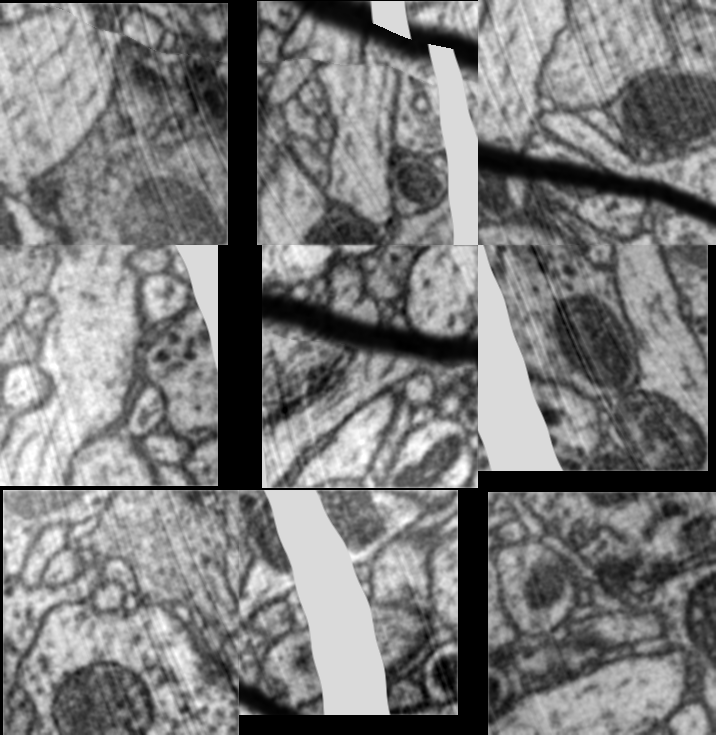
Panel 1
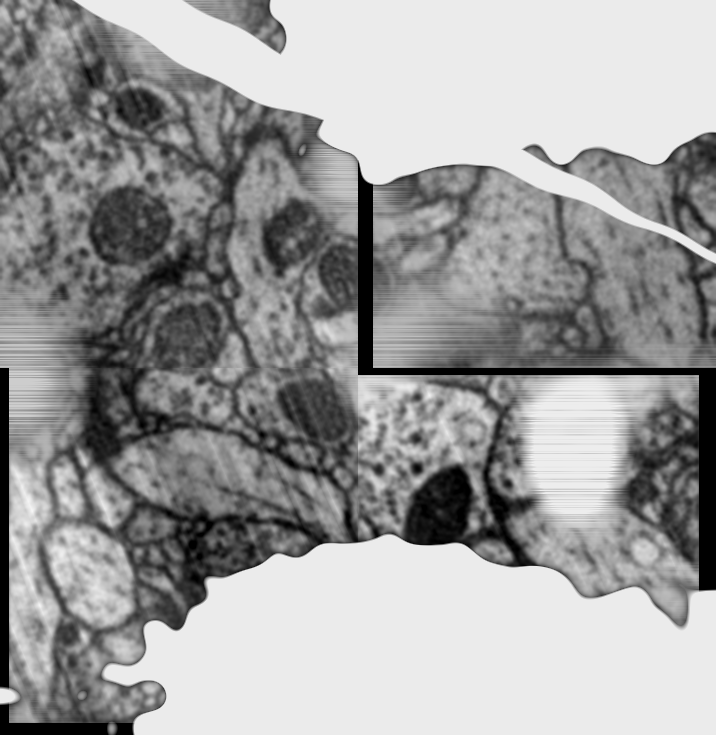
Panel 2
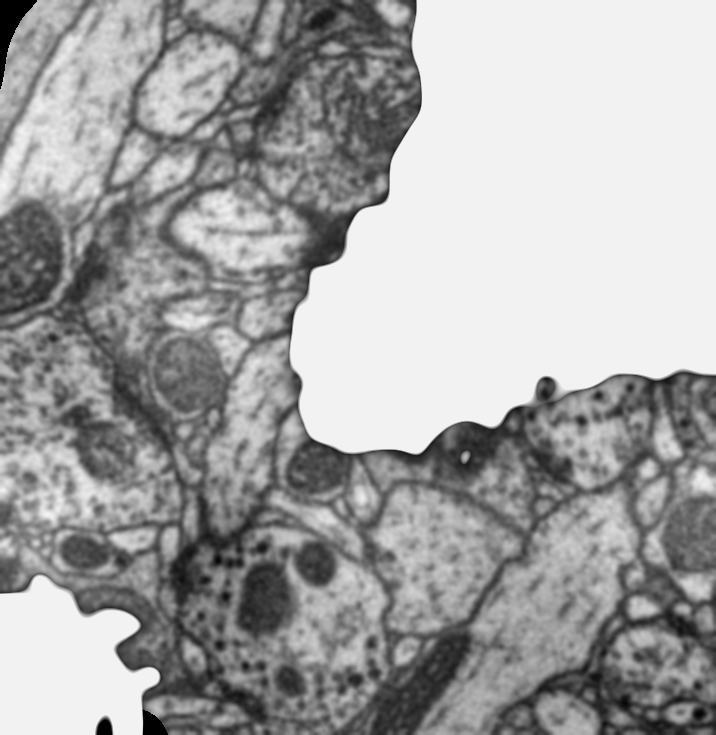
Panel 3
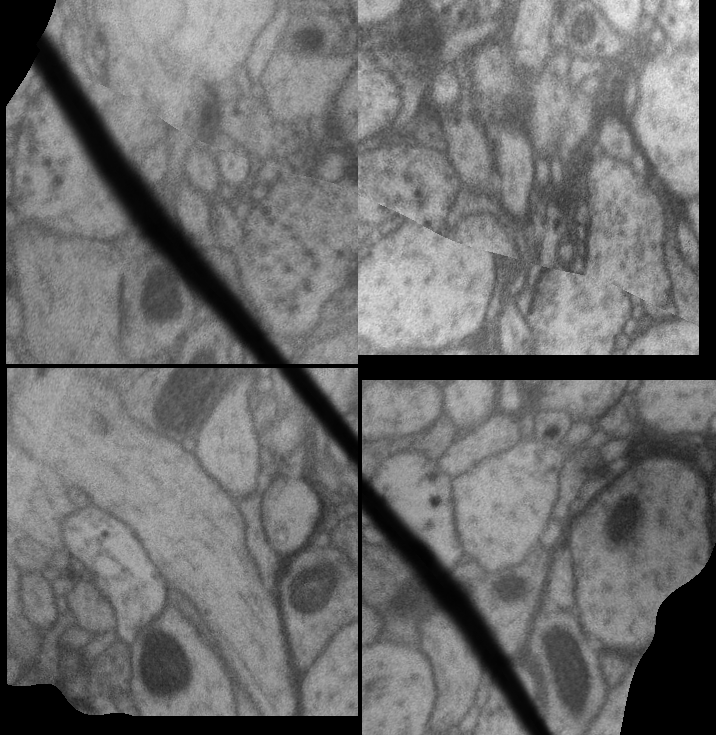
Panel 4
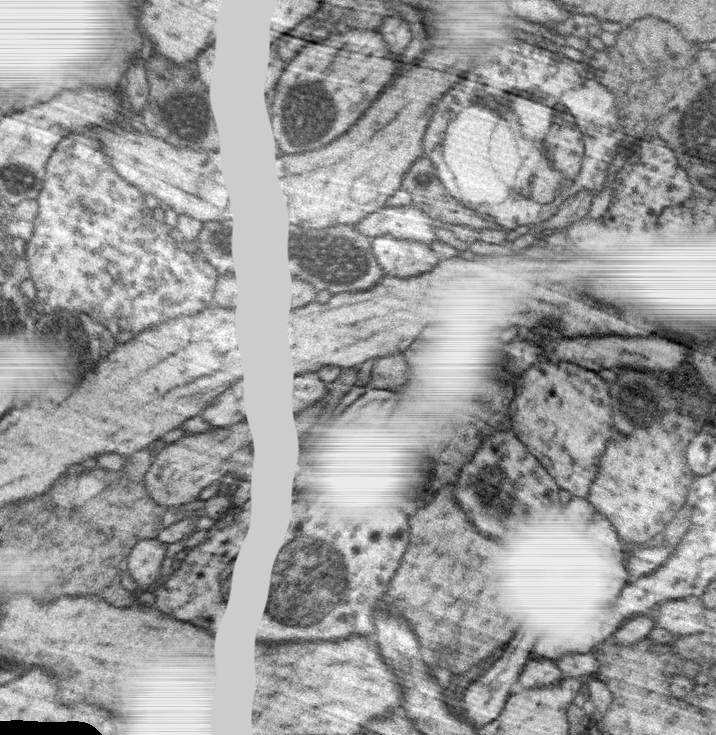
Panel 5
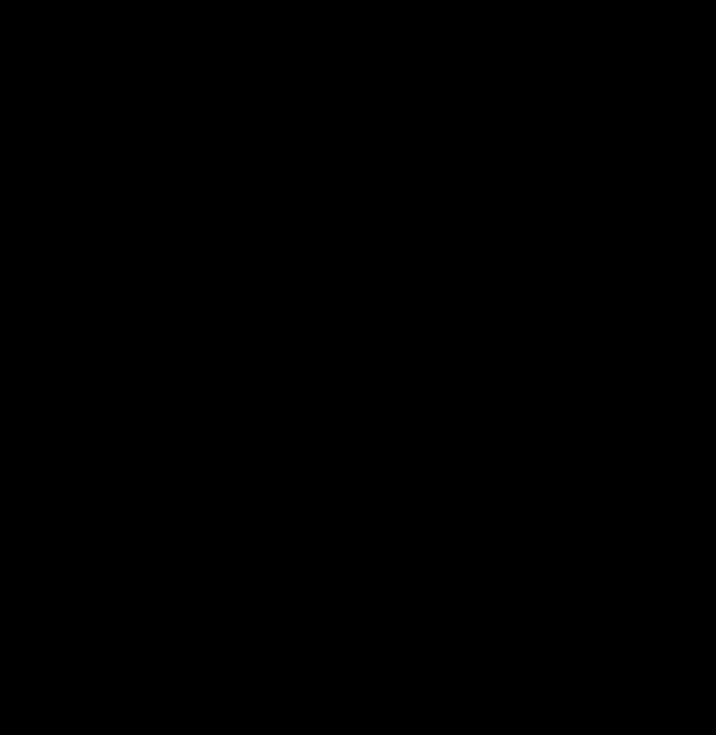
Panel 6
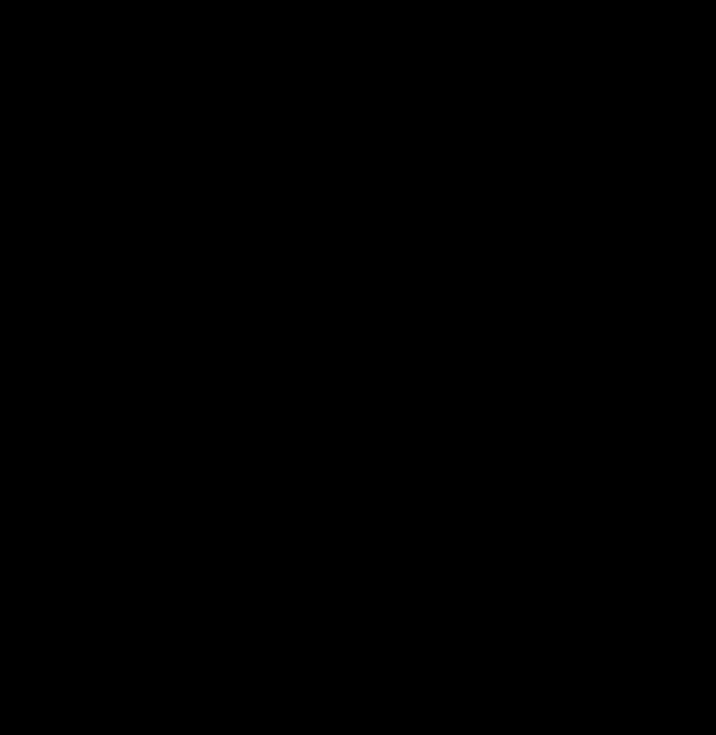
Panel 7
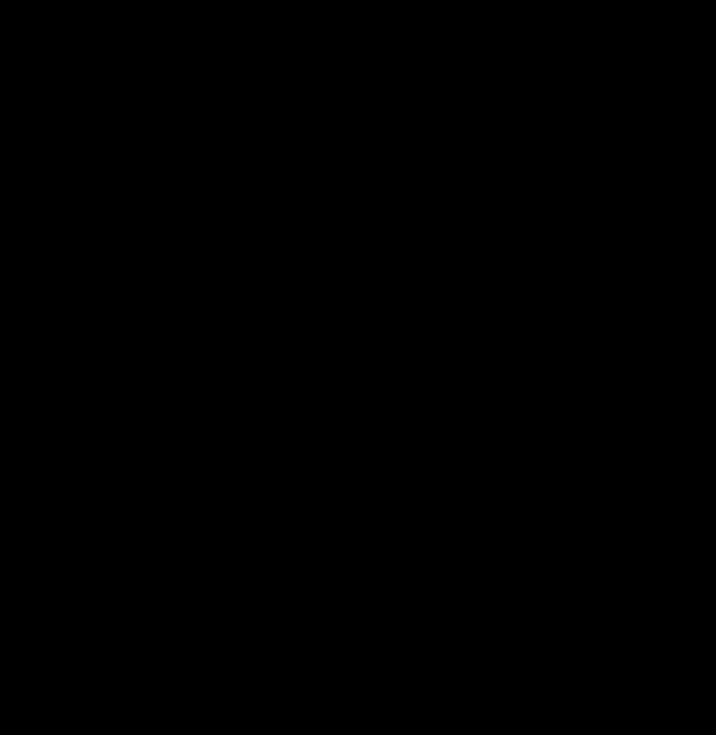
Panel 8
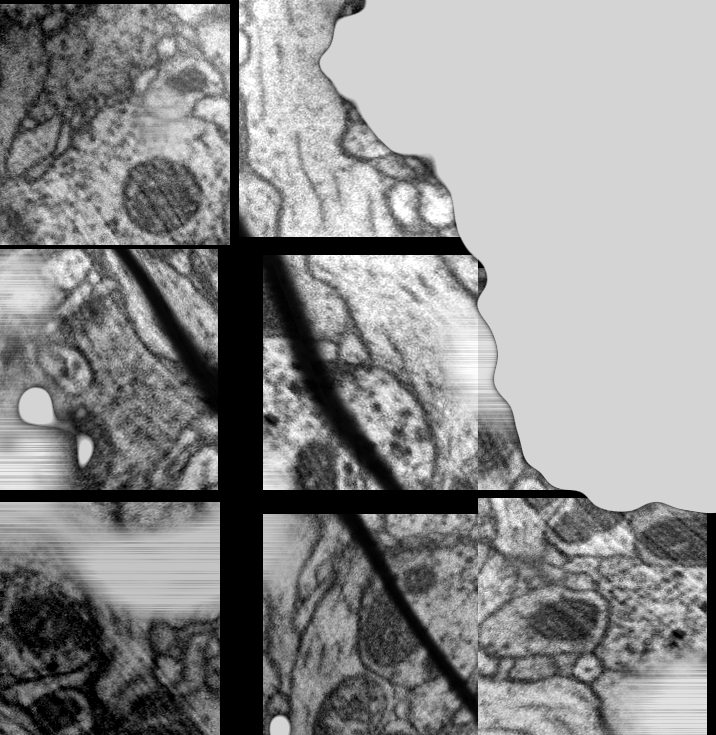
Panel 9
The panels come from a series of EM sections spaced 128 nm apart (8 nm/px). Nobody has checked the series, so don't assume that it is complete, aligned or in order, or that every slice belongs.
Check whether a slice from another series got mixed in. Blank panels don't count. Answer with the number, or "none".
4

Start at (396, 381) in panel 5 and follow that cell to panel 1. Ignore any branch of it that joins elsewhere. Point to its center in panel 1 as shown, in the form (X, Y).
(275, 618)

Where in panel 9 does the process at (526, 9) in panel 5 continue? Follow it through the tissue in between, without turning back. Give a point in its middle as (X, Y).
(33, 145)

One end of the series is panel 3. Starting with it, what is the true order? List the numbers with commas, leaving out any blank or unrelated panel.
3, 2, 9, 1, 5

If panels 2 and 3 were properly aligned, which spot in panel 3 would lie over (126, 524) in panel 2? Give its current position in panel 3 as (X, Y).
(187, 153)

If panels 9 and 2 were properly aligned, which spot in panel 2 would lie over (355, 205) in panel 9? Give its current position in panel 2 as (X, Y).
(642, 192)

